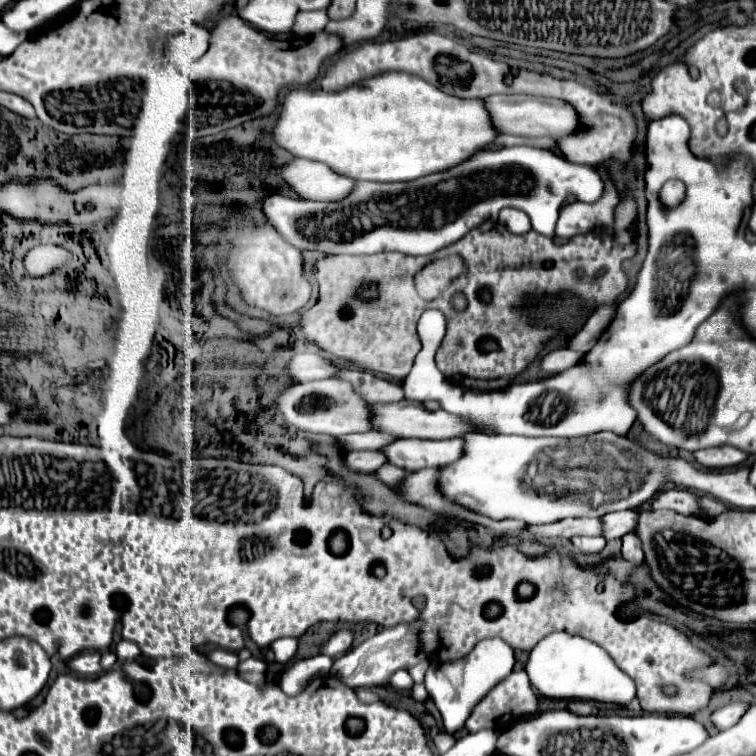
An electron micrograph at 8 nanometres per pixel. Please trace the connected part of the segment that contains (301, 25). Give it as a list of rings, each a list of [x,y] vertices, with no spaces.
[[[316,10],[316,12],[298,12],[296,16],[296,26],[294,26],[294,34],[296,36],[308,36],[308,34],[316,34],[320,30],[324,30],[324,26],[328,24],[328,10]]]

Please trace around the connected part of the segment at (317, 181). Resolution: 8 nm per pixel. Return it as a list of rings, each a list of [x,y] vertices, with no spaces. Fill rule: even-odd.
[[[302,158],[286,162],[282,178],[304,200],[342,200],[354,186],[354,180],[344,180],[344,176],[330,172],[326,164]]]

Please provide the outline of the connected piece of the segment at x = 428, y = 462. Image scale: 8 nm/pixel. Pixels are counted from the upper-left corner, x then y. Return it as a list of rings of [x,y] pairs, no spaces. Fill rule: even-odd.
[[[398,438],[378,450],[386,460],[402,470],[440,468],[462,456],[462,440],[420,440],[420,438]]]

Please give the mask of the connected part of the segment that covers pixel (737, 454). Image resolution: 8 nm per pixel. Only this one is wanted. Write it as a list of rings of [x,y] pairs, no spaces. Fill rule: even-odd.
[[[730,446],[706,448],[706,450],[694,452],[694,460],[706,468],[730,468],[730,466],[742,464],[746,458],[748,458],[746,452]]]

